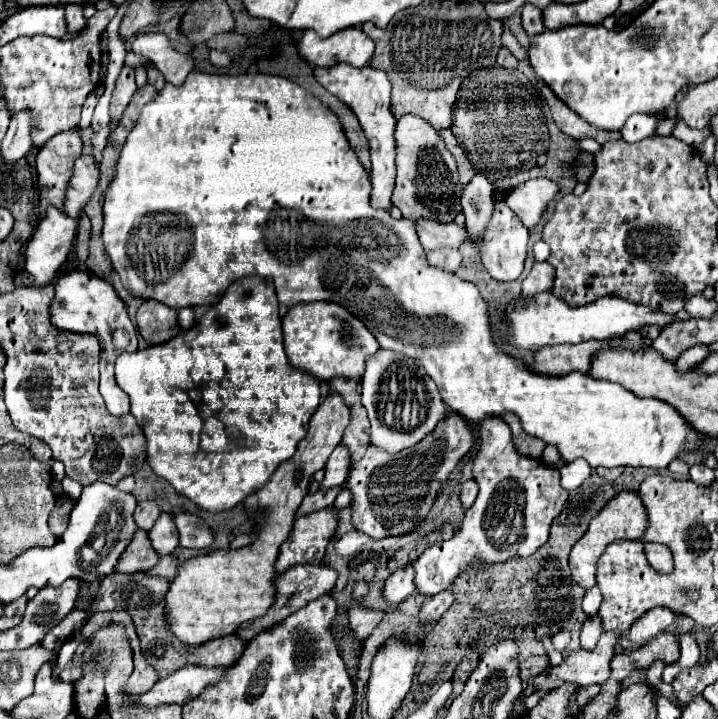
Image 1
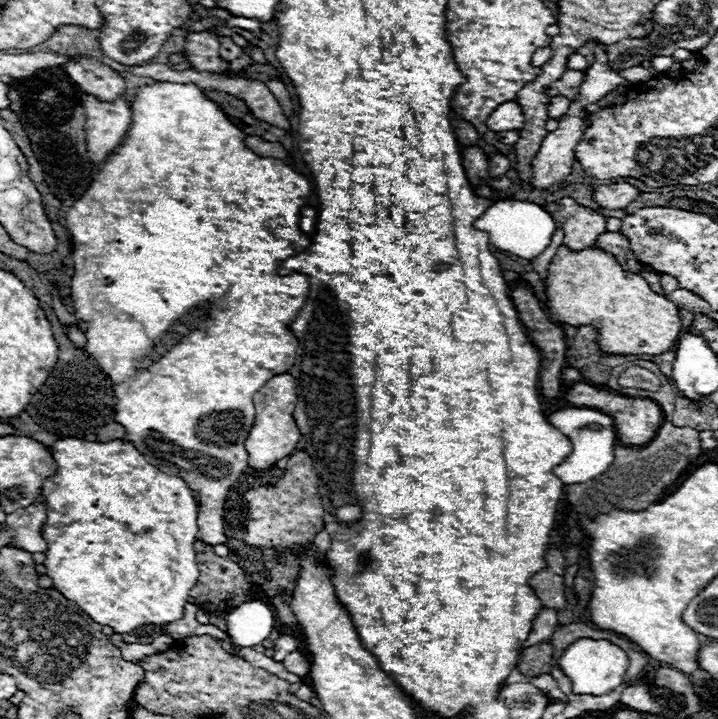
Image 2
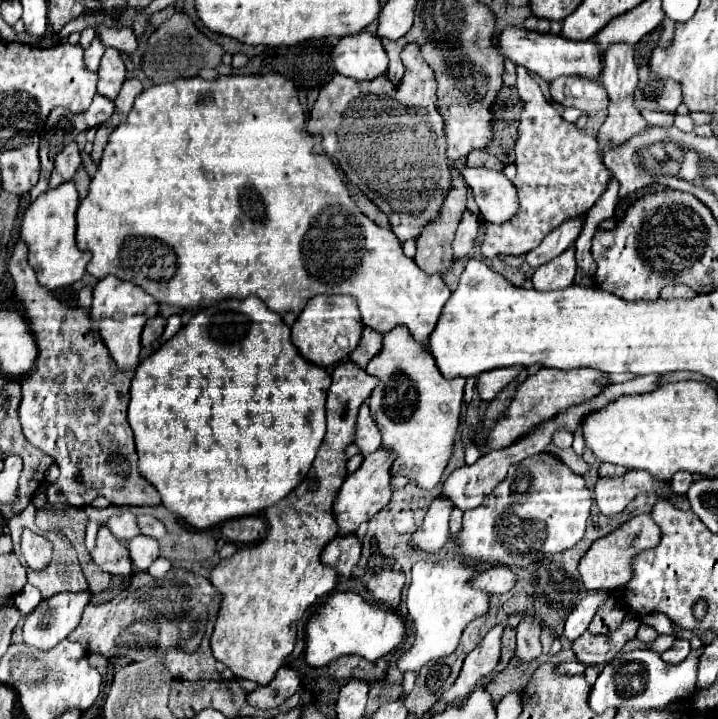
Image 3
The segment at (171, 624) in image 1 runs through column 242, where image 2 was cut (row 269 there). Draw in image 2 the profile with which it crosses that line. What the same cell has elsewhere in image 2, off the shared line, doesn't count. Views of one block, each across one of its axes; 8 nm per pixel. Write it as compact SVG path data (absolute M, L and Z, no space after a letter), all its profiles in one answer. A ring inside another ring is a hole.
M560 246L548 266L544 288L546 312L550 318L576 328L594 326L598 332L598 348L604 354L658 356L676 352L680 344L682 320L678 316L678 306L650 290L642 276L624 272L614 256L608 256L598 248L572 252L566 246Z

